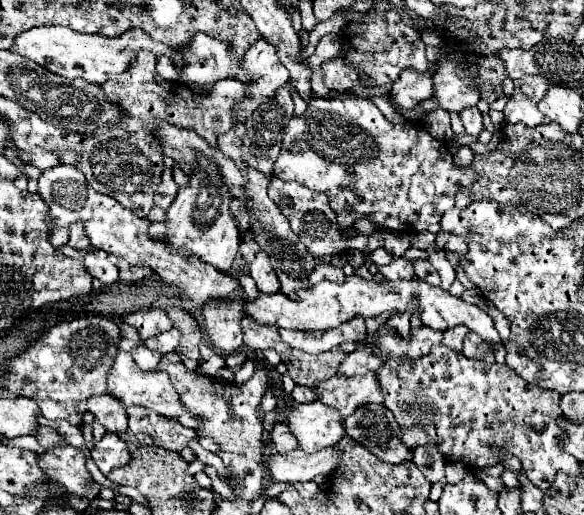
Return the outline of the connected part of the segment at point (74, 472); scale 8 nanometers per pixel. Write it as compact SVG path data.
M70 445L64 447L54 447L48 453L40 455L40 463L44 463L44 471L48 471L48 479L56 475L60 483L68 487L68 491L80 495L86 499L86 491L94 487L94 479L90 471L86 469L86 451L76 449Z

